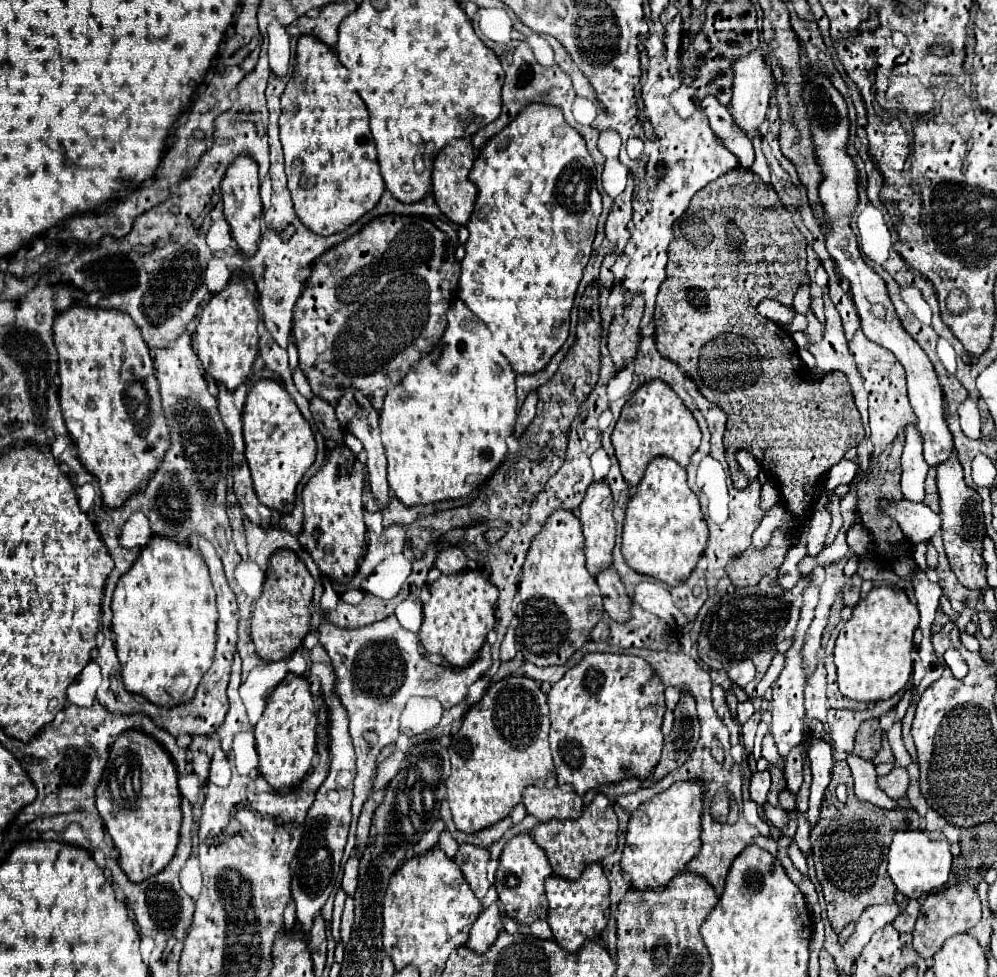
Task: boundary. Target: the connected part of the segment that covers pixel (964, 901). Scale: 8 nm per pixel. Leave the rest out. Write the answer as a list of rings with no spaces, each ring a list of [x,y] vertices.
[[[955,884],[931,892],[919,910],[919,918],[913,930],[913,948],[925,958],[933,958],[943,942],[955,934],[971,930],[981,920],[981,900],[973,886]]]

